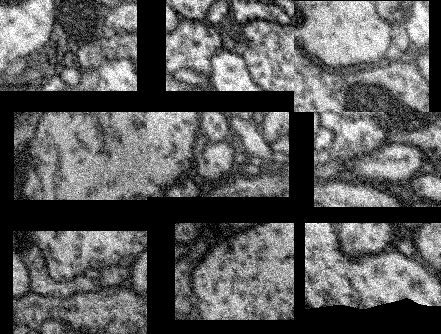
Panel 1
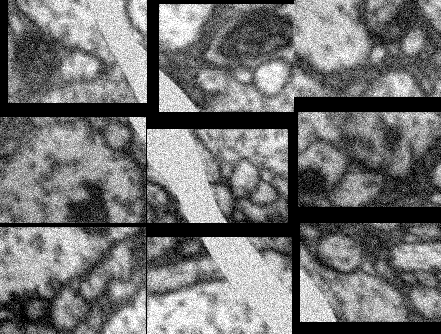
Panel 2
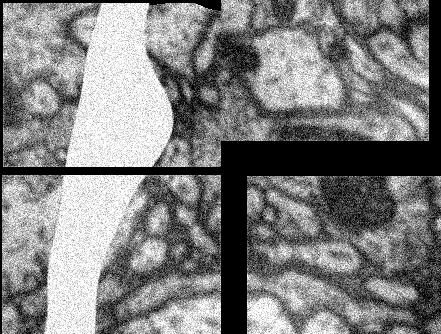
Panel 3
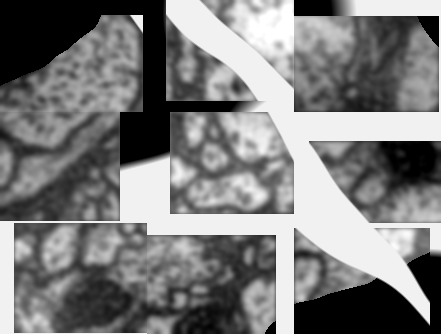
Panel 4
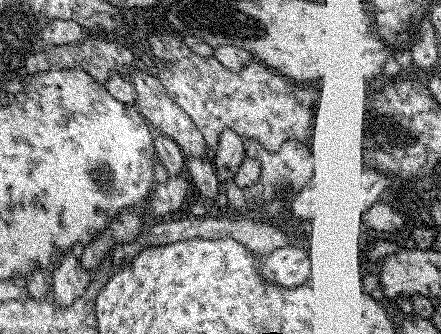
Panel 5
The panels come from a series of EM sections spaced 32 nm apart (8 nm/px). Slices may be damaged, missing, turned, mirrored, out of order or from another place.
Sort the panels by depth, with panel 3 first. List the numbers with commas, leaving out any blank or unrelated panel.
3, 1, 4, 5, 2

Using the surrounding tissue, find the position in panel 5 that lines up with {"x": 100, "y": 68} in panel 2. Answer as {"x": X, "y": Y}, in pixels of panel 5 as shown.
{"x": 79, "y": 31}

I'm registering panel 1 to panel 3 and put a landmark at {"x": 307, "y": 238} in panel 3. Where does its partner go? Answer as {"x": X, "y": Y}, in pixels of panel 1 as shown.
{"x": 361, "y": 153}

